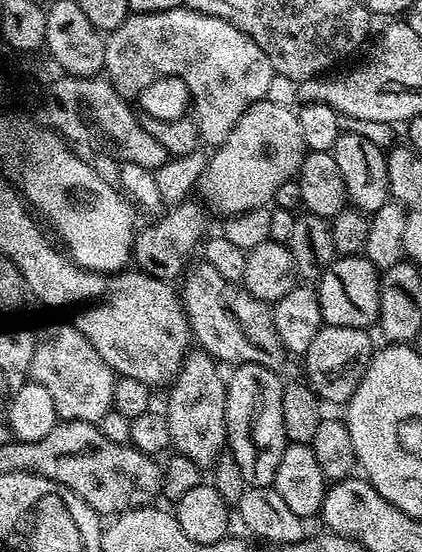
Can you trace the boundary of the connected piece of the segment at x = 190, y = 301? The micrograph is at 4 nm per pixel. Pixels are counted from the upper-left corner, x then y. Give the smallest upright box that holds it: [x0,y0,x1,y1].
[182,261,264,365]

